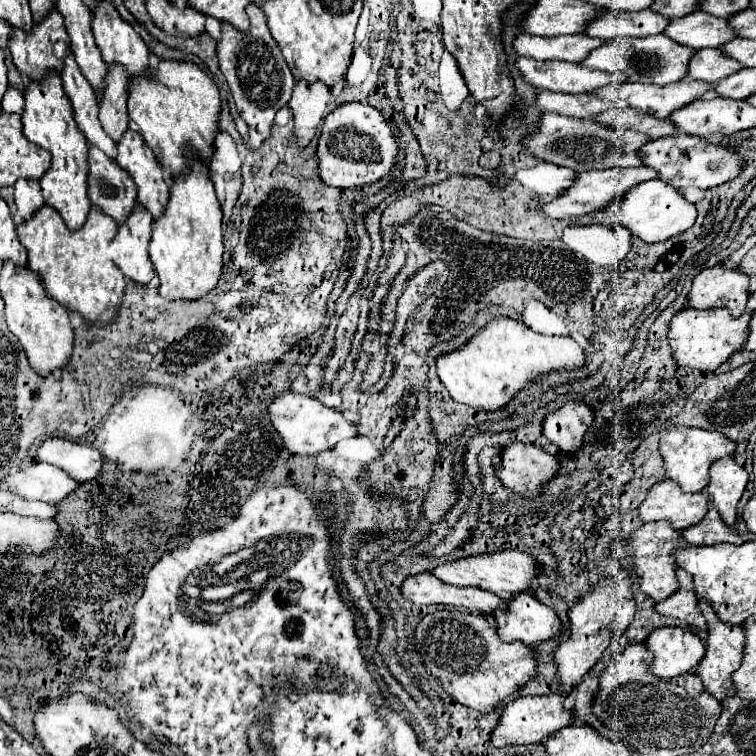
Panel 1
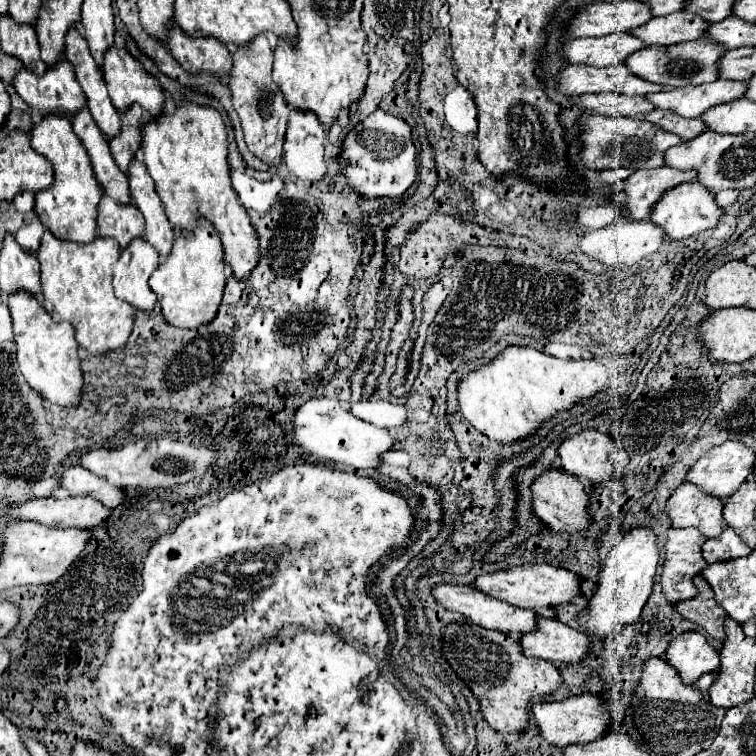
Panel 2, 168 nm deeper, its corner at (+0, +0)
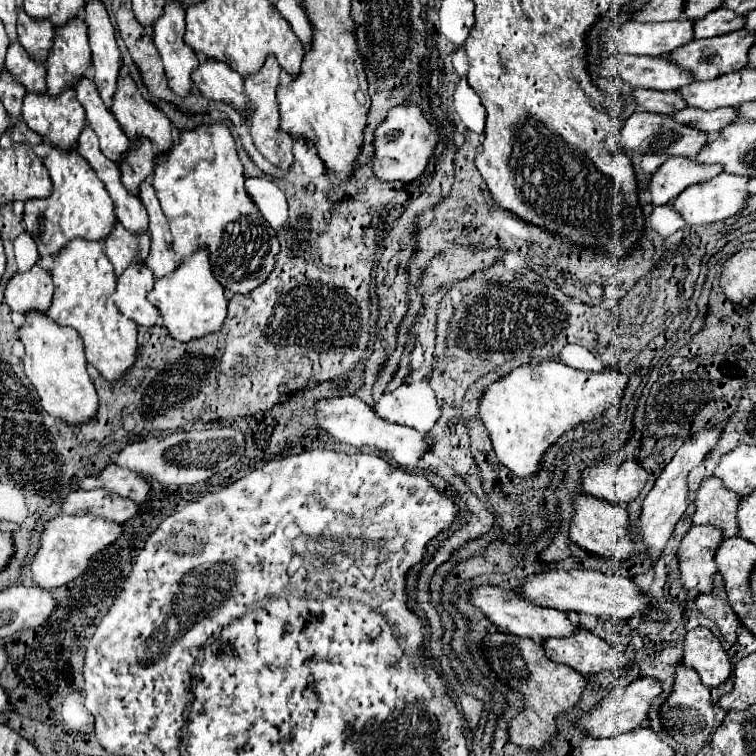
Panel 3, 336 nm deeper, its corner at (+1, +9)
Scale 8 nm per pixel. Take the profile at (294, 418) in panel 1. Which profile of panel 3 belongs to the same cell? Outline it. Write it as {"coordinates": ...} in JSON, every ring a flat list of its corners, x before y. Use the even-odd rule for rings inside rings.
{"coordinates":[[350,395,334,397,330,401,318,401,318,425,340,443,352,445,364,453,378,453,404,469,416,469,420,459,430,451,430,445,422,433,378,417,368,403]]}

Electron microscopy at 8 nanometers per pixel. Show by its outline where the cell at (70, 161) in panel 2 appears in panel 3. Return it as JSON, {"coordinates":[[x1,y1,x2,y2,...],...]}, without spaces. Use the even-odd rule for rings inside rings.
{"coordinates":[[50,147,44,165,52,179,52,195,46,199,26,201,22,219,26,231,38,245,38,255,56,257,60,249,76,237,88,241,104,241,114,231,116,215,114,201,110,201,110,195,106,193,106,189,102,189,102,183,98,181,98,177,94,177,94,171,86,165,86,161,82,161,82,157,78,157,78,151,62,153,54,147]]}

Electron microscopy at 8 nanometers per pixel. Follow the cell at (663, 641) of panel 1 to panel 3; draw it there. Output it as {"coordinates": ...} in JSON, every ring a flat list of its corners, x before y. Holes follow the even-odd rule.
{"coordinates":[[706,627,688,631,684,639,684,665,696,669,706,687,726,683,732,673,728,653,720,645,718,637]]}

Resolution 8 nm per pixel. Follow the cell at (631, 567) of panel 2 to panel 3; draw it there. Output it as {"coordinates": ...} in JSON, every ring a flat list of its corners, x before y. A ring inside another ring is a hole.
{"coordinates":[[718,423,714,427,704,427,702,431,694,433,674,455,674,459,664,467,664,471,660,473,654,489,648,493,648,497,642,503,642,515,640,515,640,523,638,523,638,531,642,537,642,543,650,549,650,553,654,553,654,559,658,559,662,547,666,545,666,541,670,539,678,519,684,515,684,511,688,509,688,473,690,469,694,469,696,465,700,465,708,453,716,447,720,435,724,431,724,425]]}

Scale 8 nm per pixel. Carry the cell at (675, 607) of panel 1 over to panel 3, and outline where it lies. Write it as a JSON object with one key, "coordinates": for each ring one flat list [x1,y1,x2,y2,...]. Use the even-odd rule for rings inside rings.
{"coordinates":[[720,573,714,577,714,591,698,595,696,607,700,609,700,613,704,617,712,619,718,625,718,629,722,631,722,635,728,643,732,643,732,645,738,643,740,621,734,615,732,607,728,605,728,597,726,597,726,589,724,589,724,577]]}

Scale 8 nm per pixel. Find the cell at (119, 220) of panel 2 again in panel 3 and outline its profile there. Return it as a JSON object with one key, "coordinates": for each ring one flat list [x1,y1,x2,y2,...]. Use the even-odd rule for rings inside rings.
{"coordinates":[[116,223,114,233,104,241,104,249,114,267,114,275,120,277,132,263,146,261,150,251,150,237,148,233,134,237,132,233,126,233,122,225]]}

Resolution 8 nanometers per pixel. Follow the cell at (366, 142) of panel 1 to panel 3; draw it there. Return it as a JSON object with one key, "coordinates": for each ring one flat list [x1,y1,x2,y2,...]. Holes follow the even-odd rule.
{"coordinates":[[418,105,394,107,390,109,386,121,376,129,374,173,382,181,400,179,404,183,412,183,426,171,426,165,430,163,430,157,434,155,438,143,440,143,440,135,436,127,426,119,426,115]]}

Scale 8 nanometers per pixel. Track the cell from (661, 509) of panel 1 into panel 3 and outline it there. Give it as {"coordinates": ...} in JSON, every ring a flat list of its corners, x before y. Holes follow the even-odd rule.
{"coordinates":[[716,477,702,483,696,499,696,513,694,513,694,525,714,525,724,531,724,537,736,537,738,535,738,521,736,521,736,509,738,509,740,497,738,493,724,487,724,483]]}

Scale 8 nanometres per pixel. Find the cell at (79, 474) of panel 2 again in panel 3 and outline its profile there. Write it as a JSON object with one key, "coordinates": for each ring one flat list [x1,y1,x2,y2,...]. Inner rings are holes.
{"coordinates":[[108,465,102,475,100,475,104,489,110,489,112,493,118,493,126,499,132,499,134,503,144,503,148,501,150,495,150,483,140,477,138,473,118,467,118,465]]}

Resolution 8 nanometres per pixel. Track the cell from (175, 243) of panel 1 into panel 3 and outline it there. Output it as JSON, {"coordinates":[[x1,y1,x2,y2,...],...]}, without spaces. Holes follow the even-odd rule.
{"coordinates":[[198,249,198,253,182,261,170,277,156,281,154,289,150,291,150,303,158,307,168,335,178,343,188,343,218,333,226,319,226,297,222,285,214,281,206,249]]}

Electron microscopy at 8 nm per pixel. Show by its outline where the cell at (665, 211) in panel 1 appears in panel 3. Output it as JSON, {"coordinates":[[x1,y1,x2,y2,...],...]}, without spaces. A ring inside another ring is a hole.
{"coordinates":[[722,173,710,181,692,185,690,189,684,189,676,199,674,199,674,209,686,219,688,225,708,225,714,221,724,221,728,217,738,215,746,205,748,205,748,181,750,177,742,175,732,175,732,173]]}

